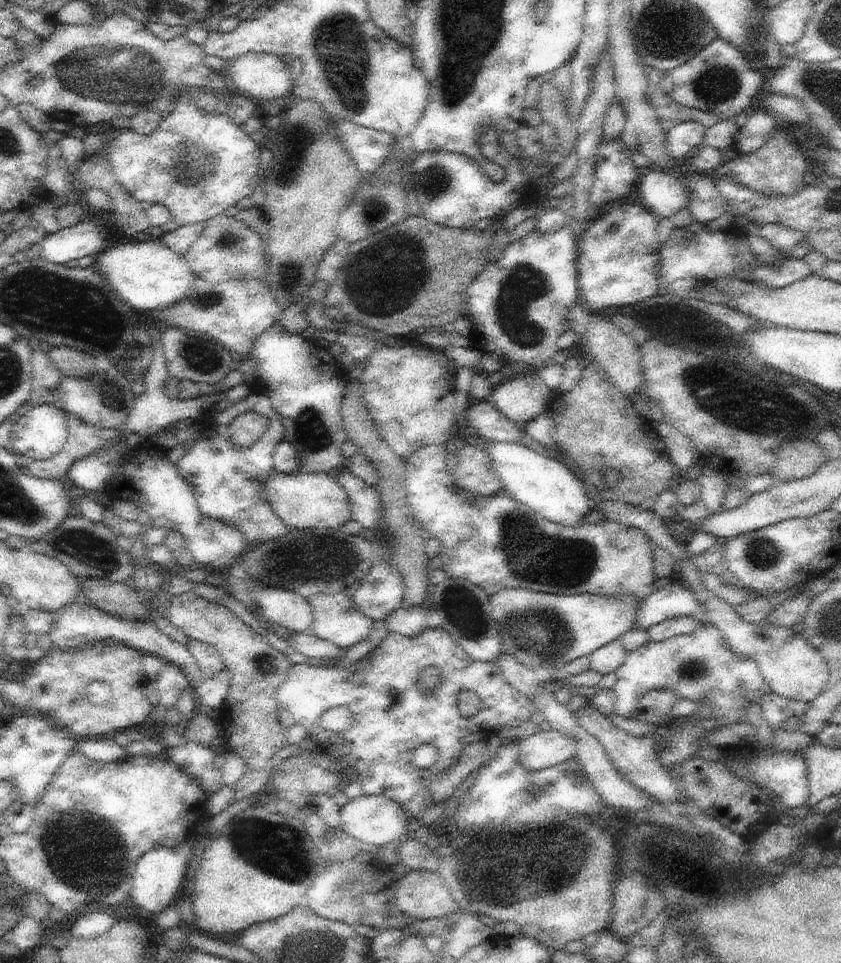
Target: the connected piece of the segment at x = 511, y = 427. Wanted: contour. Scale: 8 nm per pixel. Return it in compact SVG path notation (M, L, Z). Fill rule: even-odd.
M489 398L477 400L467 406L463 420L467 420L467 426L475 428L479 436L491 440L491 442L507 442L517 444L517 440L525 434L517 422L509 420L505 414L501 414Z

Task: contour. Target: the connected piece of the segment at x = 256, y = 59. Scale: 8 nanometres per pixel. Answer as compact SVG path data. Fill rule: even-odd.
M243 54L227 62L227 80L233 82L237 96L255 100L285 98L291 94L293 82L291 68L275 54Z

